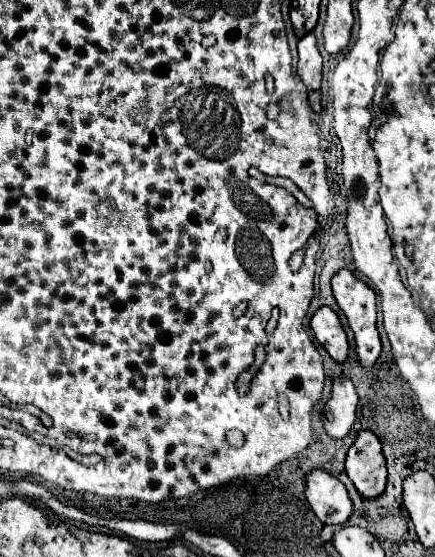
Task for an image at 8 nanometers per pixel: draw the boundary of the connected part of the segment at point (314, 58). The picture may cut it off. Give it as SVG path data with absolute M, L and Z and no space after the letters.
M309 32L299 40L299 62L297 74L309 90L309 104L319 114L321 112L321 54L315 44L315 34Z

